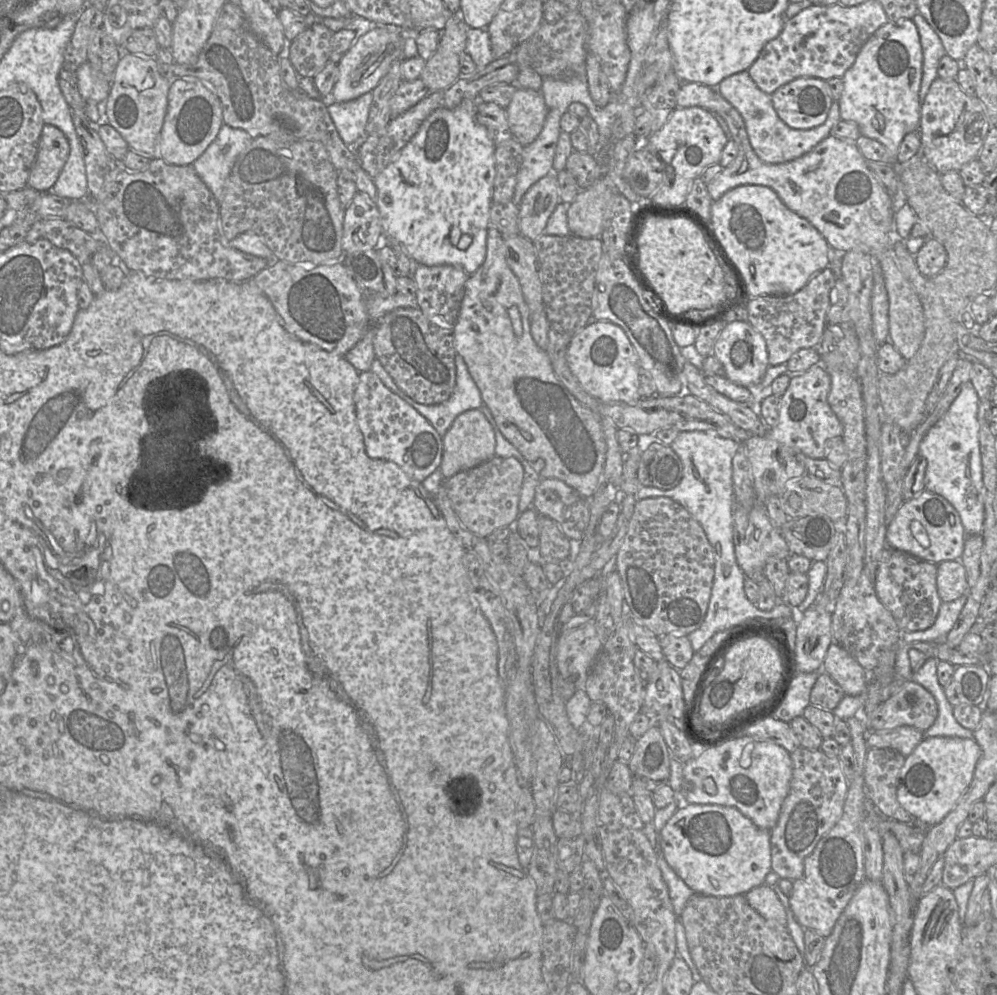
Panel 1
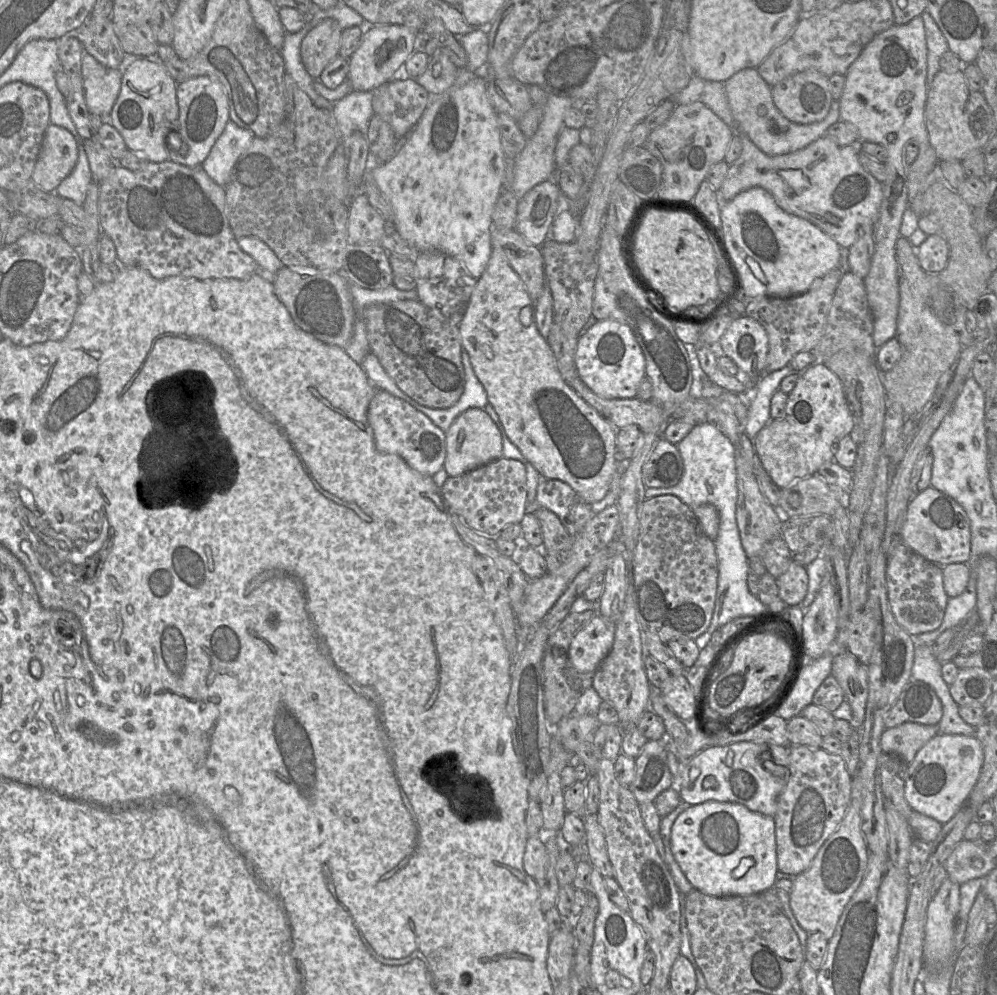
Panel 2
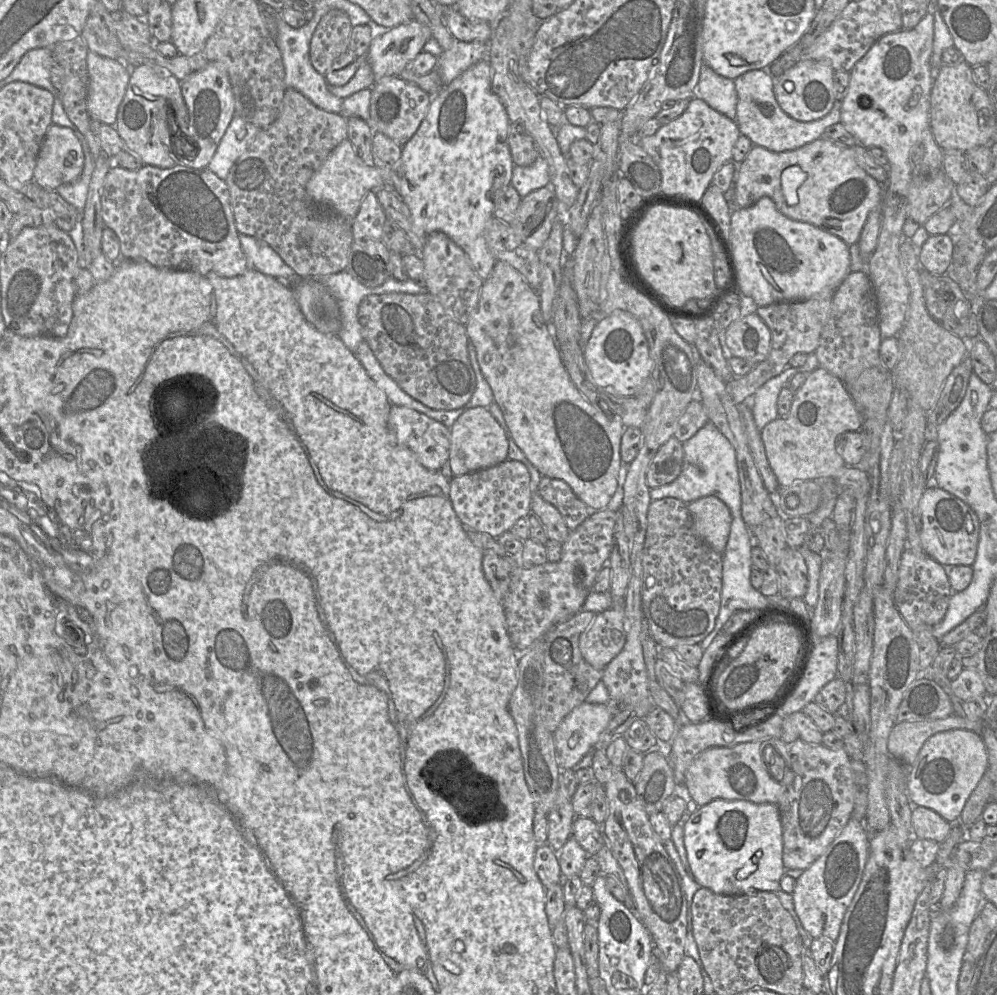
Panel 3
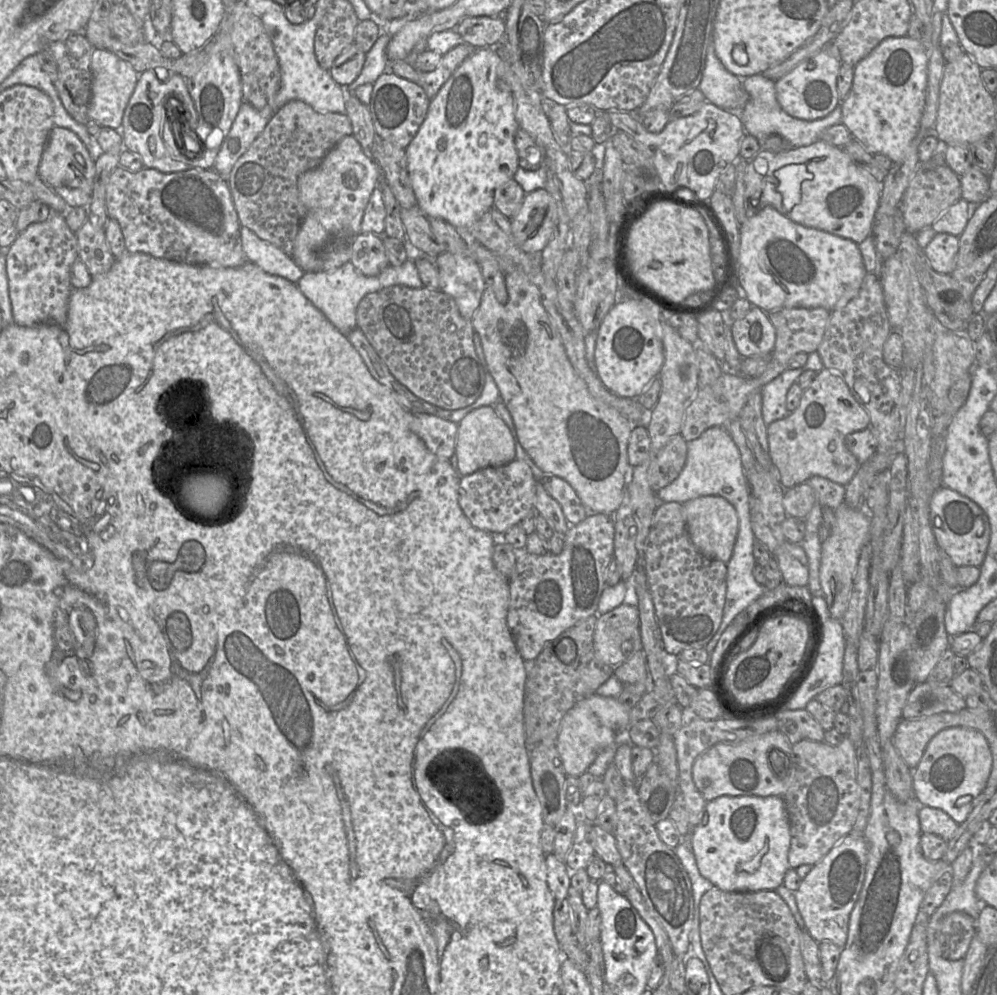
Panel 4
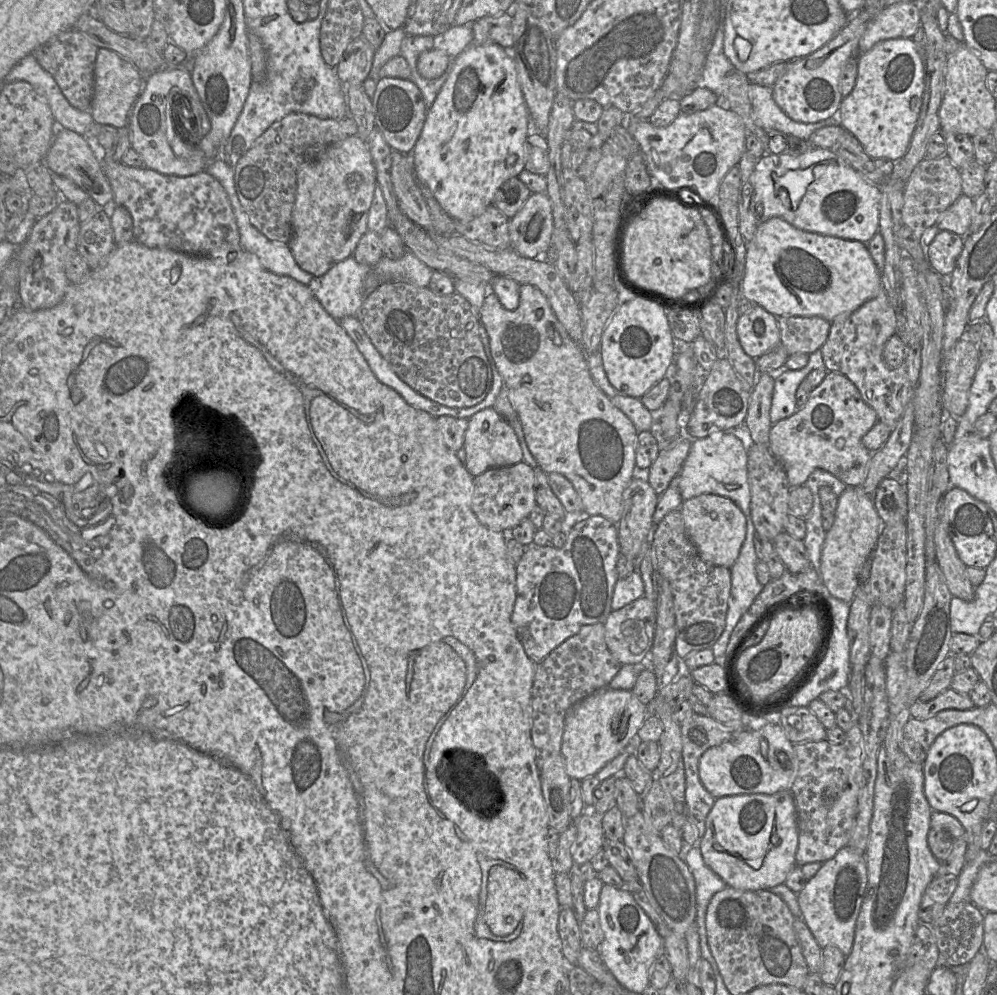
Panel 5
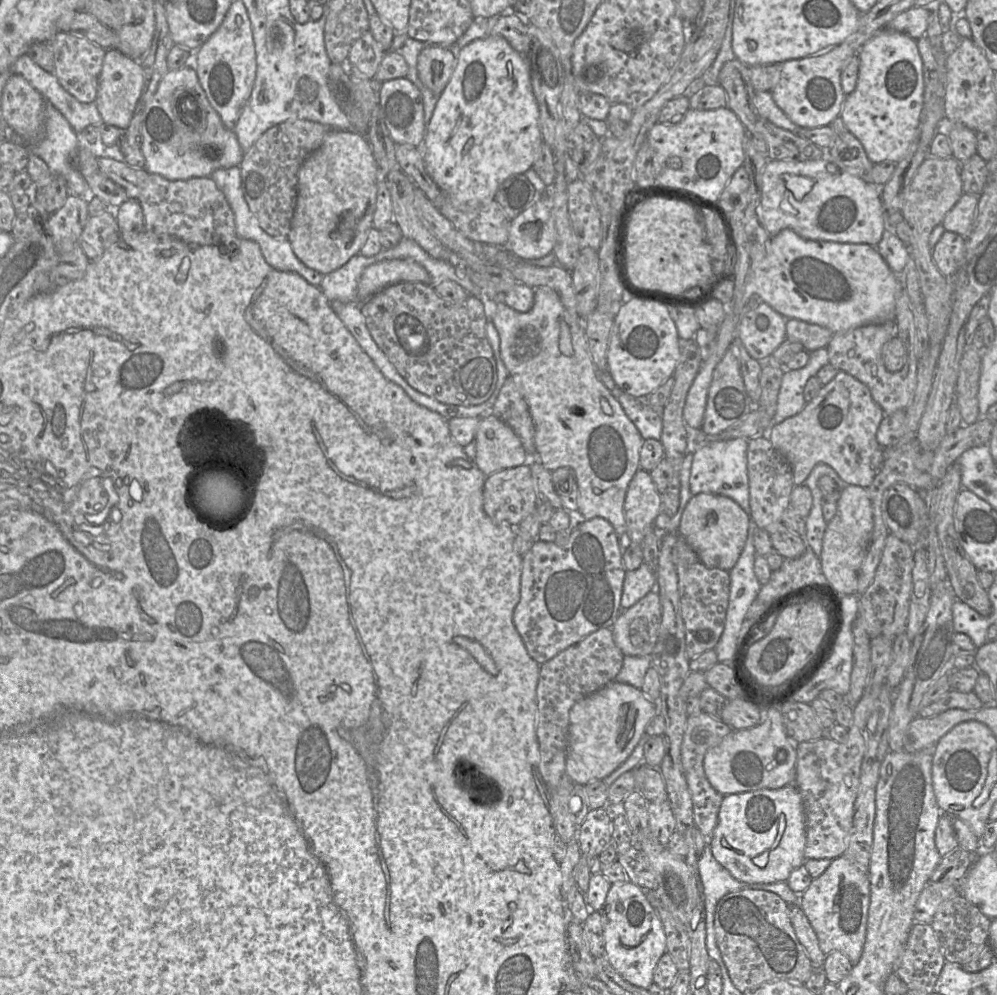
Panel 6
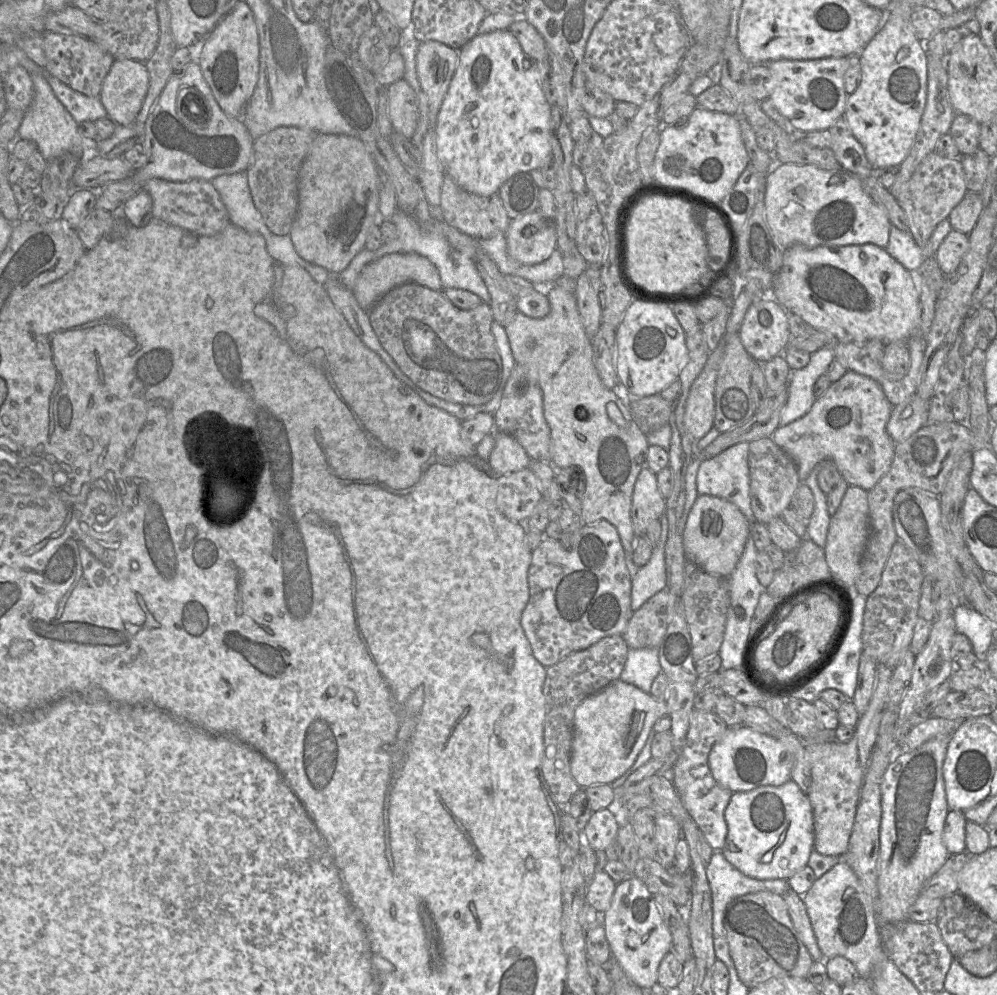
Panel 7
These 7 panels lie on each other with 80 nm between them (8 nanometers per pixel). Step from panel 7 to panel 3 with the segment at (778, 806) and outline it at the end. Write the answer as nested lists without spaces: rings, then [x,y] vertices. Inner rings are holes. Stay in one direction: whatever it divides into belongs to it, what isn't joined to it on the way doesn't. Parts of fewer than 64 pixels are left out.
[[[716,799],[693,812],[684,825],[684,845],[695,881],[716,894],[777,892],[783,876],[783,838],[776,804]]]

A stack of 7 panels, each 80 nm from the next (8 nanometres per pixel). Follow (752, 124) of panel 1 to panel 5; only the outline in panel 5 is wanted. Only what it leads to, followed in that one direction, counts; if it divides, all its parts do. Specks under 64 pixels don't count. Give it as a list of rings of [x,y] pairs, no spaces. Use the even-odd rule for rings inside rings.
[[[750,82],[750,101],[755,119],[760,120],[764,127],[776,129],[803,140],[824,126],[839,124],[839,110],[826,120],[815,123],[803,123],[791,119],[777,105],[773,97],[773,88]]]

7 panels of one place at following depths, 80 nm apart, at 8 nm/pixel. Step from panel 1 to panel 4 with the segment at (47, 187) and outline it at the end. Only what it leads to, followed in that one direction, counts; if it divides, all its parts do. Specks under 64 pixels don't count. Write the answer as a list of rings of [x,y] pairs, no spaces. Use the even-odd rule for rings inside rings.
[[[53,126],[41,156],[38,176],[53,188],[79,188],[91,195],[95,177],[95,161],[79,137],[71,130]]]

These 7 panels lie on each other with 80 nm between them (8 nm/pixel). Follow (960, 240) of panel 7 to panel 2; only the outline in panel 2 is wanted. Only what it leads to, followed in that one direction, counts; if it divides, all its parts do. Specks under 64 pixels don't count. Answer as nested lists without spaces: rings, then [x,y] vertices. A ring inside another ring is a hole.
[[[941,234],[930,235],[917,250],[920,267],[928,274],[939,274],[949,260],[949,245]]]

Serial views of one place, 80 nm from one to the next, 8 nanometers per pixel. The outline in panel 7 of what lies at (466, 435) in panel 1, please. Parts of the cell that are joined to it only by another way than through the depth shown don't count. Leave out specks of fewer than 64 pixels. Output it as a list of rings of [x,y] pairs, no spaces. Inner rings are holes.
[[[496,429],[493,433],[495,446],[487,462],[495,474],[517,472],[529,466],[530,457],[513,437]]]

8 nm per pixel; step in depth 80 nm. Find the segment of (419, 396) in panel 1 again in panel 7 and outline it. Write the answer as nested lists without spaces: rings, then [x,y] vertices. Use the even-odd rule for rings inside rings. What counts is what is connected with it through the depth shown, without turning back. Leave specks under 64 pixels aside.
[[[408,282],[387,292],[369,311],[369,320],[385,351],[422,390],[447,402],[470,406],[488,403],[497,392],[503,365],[491,332],[494,319],[489,303],[483,302],[474,309],[461,310],[447,299],[443,290]]]

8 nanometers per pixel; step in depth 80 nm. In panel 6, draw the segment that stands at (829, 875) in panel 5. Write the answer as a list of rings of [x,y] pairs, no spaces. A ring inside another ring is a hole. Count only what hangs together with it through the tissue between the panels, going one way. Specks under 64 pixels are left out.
[[[844,855],[831,861],[827,869],[812,879],[808,888],[799,895],[798,905],[803,910],[818,938],[821,951],[827,955],[839,951],[855,965],[862,954],[866,939],[870,882],[864,872]]]

